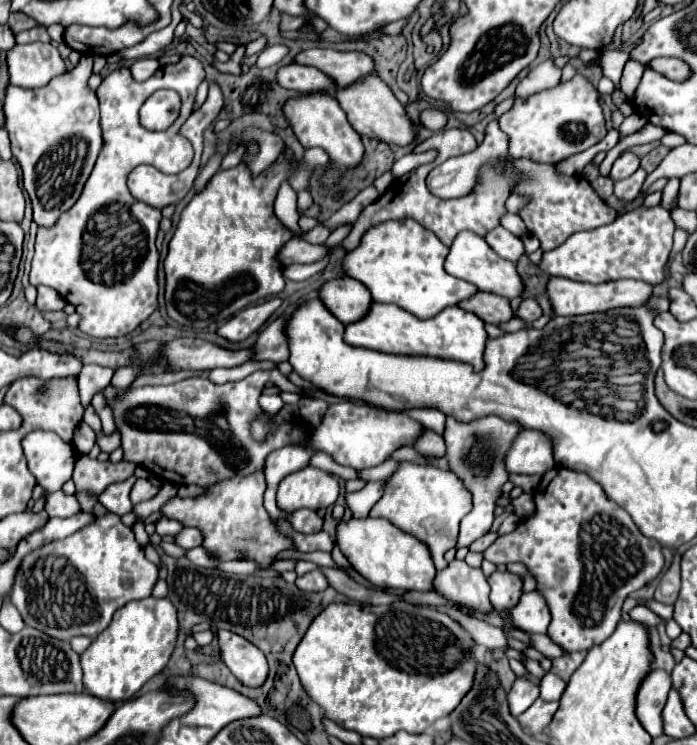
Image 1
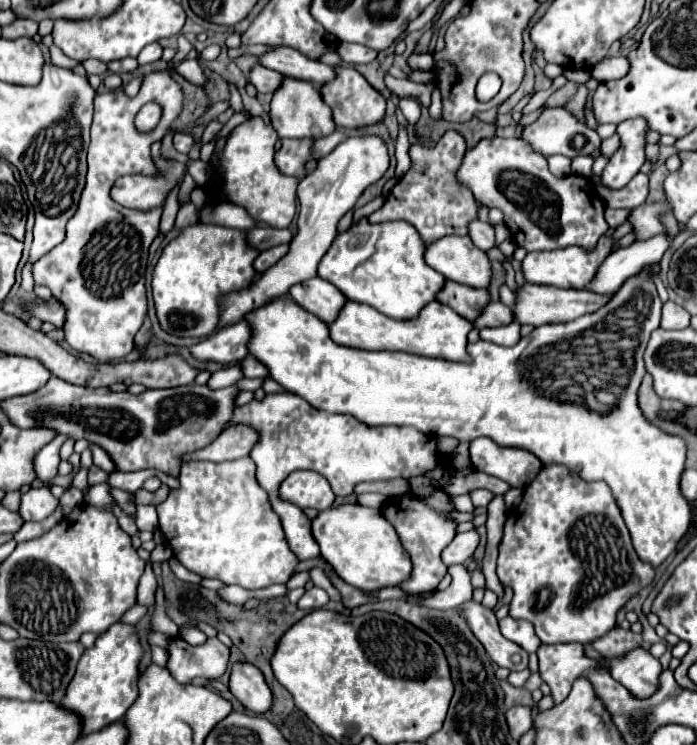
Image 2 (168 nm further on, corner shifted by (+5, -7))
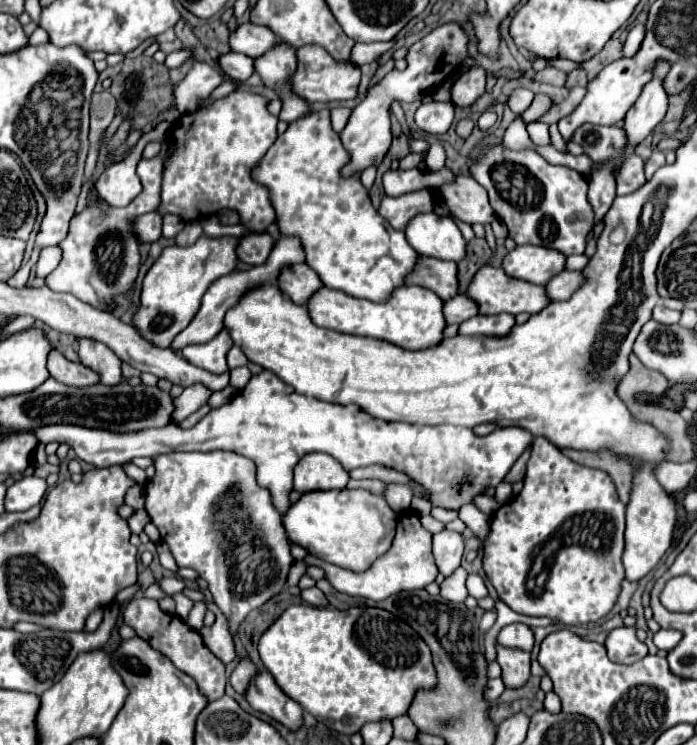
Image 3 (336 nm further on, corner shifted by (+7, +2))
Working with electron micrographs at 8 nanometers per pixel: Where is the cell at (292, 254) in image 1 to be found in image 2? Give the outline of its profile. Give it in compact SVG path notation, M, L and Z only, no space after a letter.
M277 245L271 249L265 249L257 255L257 259L253 261L253 267L257 273L263 273L265 269L269 269L271 265L275 265L275 261L279 261L283 255L287 253L287 245Z

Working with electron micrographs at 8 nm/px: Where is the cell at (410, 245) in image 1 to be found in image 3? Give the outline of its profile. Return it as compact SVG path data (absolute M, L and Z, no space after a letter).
M317 110L303 120L289 124L289 128L275 140L275 144L263 156L253 176L269 188L281 232L295 234L301 238L307 256L305 262L319 274L323 286L343 290L345 294L355 298L385 302L389 300L395 288L401 288L405 284L405 276L413 272L417 252L409 246L401 230L395 230L383 216L379 216L379 212L373 208L367 196L367 190L361 186L359 176L341 178L339 170L347 162L349 154L345 152L339 134L335 134L331 128L329 110Z

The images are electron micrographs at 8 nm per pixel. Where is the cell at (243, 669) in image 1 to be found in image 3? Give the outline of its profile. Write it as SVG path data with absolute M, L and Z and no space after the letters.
M259 672L259 676L249 682L245 698L253 710L271 716L287 728L301 724L301 706L275 684L269 672Z

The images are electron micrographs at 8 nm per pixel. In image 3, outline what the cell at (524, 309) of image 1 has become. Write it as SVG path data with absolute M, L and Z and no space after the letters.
M461 292L453 300L445 302L443 312L445 312L447 324L461 324L461 322L465 322L465 320L469 320L469 318L479 314L477 306L473 304L473 300L469 300L469 296L465 296Z

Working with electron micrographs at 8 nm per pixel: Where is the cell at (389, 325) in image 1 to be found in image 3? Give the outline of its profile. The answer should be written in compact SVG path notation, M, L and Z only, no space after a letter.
M401 286L387 302L361 300L355 296L345 296L343 292L333 292L331 288L321 288L311 298L313 300L309 300L307 304L309 316L313 324L321 328L337 330L343 334L381 338L407 350L431 348L441 344L441 340L445 338L443 332L447 324L443 314L443 300L439 296L433 296L433 292L429 292L427 288Z

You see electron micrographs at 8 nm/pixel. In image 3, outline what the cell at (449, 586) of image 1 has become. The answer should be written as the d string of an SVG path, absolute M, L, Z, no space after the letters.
M495 642L497 662L503 670L501 678L507 688L519 688L529 680L529 666L531 658L529 652L521 652L521 648L505 648L503 644Z

